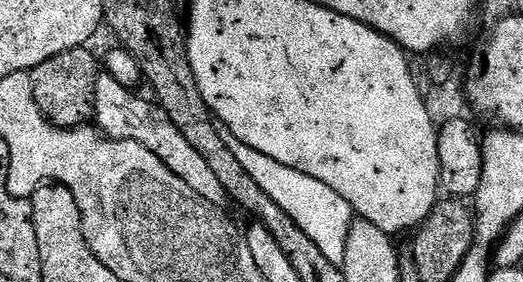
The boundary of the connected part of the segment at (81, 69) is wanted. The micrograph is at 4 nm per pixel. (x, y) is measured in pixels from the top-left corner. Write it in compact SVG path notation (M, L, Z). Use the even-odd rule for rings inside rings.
M87 46L66 49L66 53L58 53L50 57L50 61L42 61L30 72L34 101L45 119L56 127L83 127L93 122L96 114L96 82L102 73L101 64L96 64L94 56L88 52Z

